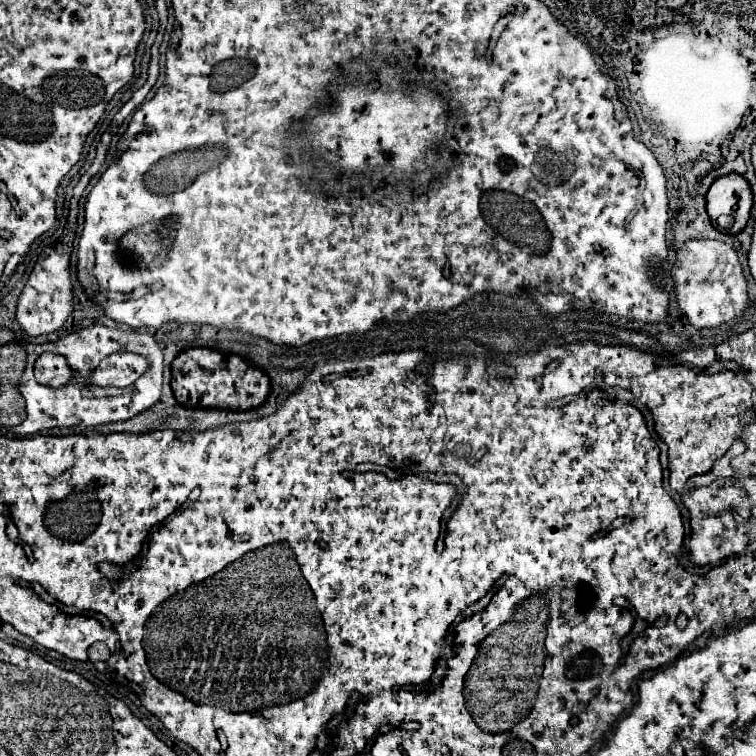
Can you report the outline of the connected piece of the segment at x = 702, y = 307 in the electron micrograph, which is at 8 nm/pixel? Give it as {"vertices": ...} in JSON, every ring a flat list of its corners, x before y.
{"vertices":[[693,239,687,241,677,251,677,267,673,269,675,295,681,311,687,315,693,327,711,329,721,327,733,319,739,319,749,307,747,281,737,253,713,239]]}

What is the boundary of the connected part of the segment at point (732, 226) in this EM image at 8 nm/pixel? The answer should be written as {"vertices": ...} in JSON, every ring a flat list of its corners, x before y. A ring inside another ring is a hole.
{"vertices":[[729,173,713,181,707,191,707,213,711,223,727,235,737,235,745,229,749,213,753,207,753,193,749,183,737,175]]}

